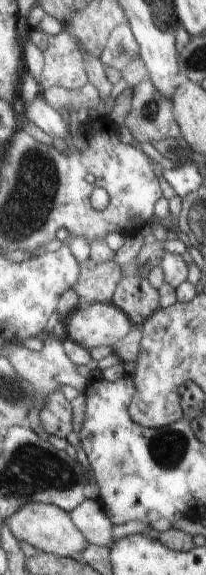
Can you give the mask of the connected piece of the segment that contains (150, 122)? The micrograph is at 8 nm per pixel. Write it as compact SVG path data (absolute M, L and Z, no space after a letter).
M151 77L133 86L133 91L133 108L125 119L133 135L145 143L167 137L180 139L182 127L177 123L174 97L160 90Z

